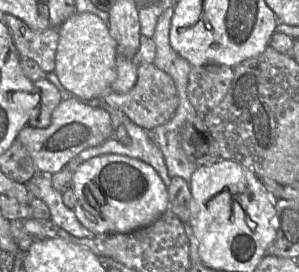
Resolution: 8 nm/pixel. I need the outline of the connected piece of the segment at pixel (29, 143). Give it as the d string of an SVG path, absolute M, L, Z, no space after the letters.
M78 98L62 99L54 109L51 123L47 128L25 126L18 134L18 140L31 155L38 172L54 174L65 167L79 153L89 147L95 147L111 138L112 122L110 114Z

